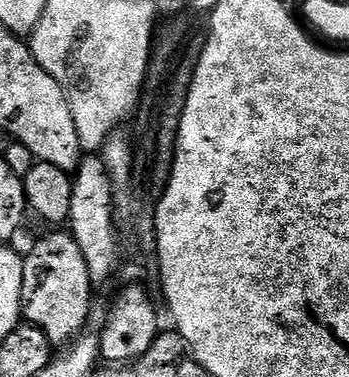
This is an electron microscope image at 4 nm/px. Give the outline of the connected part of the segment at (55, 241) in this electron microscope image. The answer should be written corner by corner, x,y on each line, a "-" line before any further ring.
47,231
23,257
24,281
21,283
21,317
51,340
52,346
67,347
84,332
91,317
91,272
81,247
67,231

